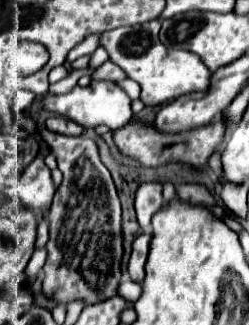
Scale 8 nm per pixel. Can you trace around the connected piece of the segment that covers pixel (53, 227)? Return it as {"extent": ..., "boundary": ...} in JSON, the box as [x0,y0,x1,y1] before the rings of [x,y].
{"extent":[39,128,121,306],"boundary":[[[39,128],[43,140],[57,156],[63,182],[49,210],[47,262],[43,266],[43,294],[57,304],[83,300],[87,306],[109,300],[121,284],[121,204],[109,170],[99,160],[97,144],[85,136],[63,136]]]}

